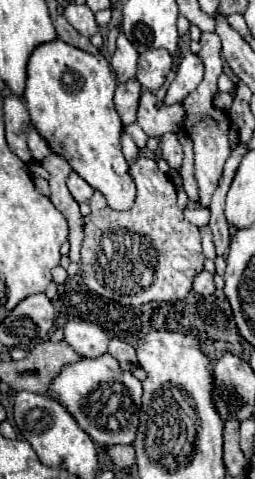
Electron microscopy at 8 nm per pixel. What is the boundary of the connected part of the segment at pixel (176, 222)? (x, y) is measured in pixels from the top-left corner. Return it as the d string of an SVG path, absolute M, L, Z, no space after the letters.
M135 159L131 165L131 177L137 183L137 199L129 211L113 211L99 191L91 197L91 213L85 217L85 239L81 247L83 283L107 299L133 307L149 301L181 301L191 291L193 279L203 271L205 257L201 253L199 229L183 217L183 211L177 207L175 183L159 171L153 159Z

